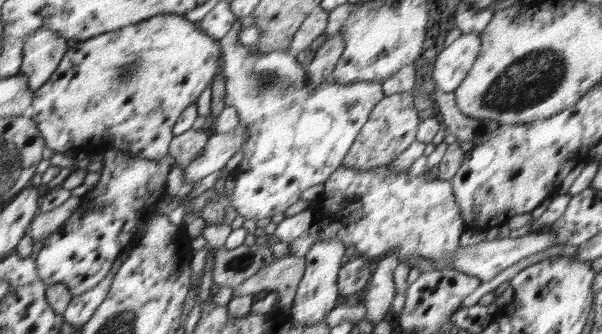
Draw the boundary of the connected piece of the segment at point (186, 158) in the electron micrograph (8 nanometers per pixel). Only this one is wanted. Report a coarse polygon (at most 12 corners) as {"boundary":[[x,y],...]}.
{"boundary":[[188,130],[169,145],[169,156],[186,169],[204,151],[210,135]]}

